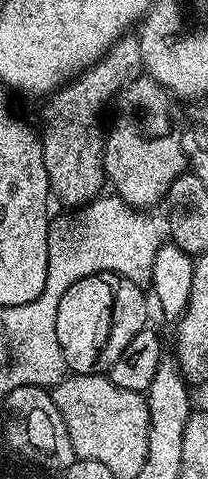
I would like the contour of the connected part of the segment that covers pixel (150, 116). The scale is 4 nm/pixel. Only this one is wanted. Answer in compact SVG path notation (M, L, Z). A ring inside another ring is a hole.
M149 75L135 76L116 94L118 114L114 117L114 126L109 126L104 141L102 166L106 168L106 180L109 188L136 209L149 210L158 200L165 198L173 181L188 169L188 153L182 150L182 109L173 93L164 88Z

